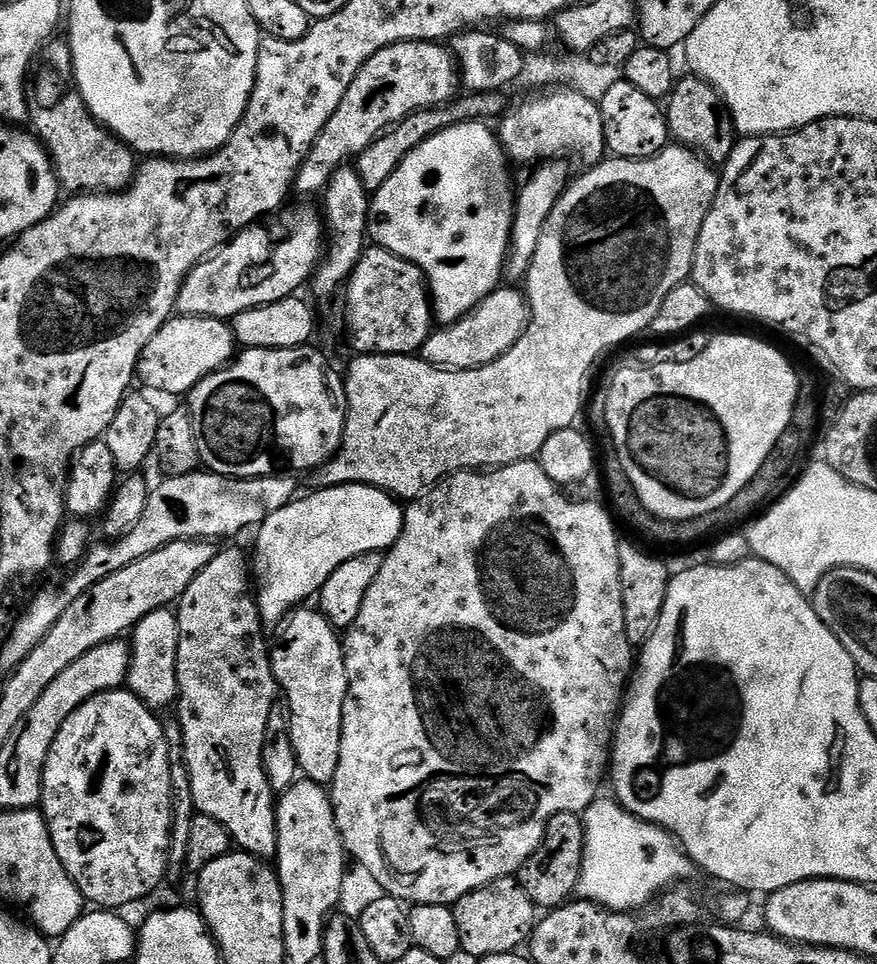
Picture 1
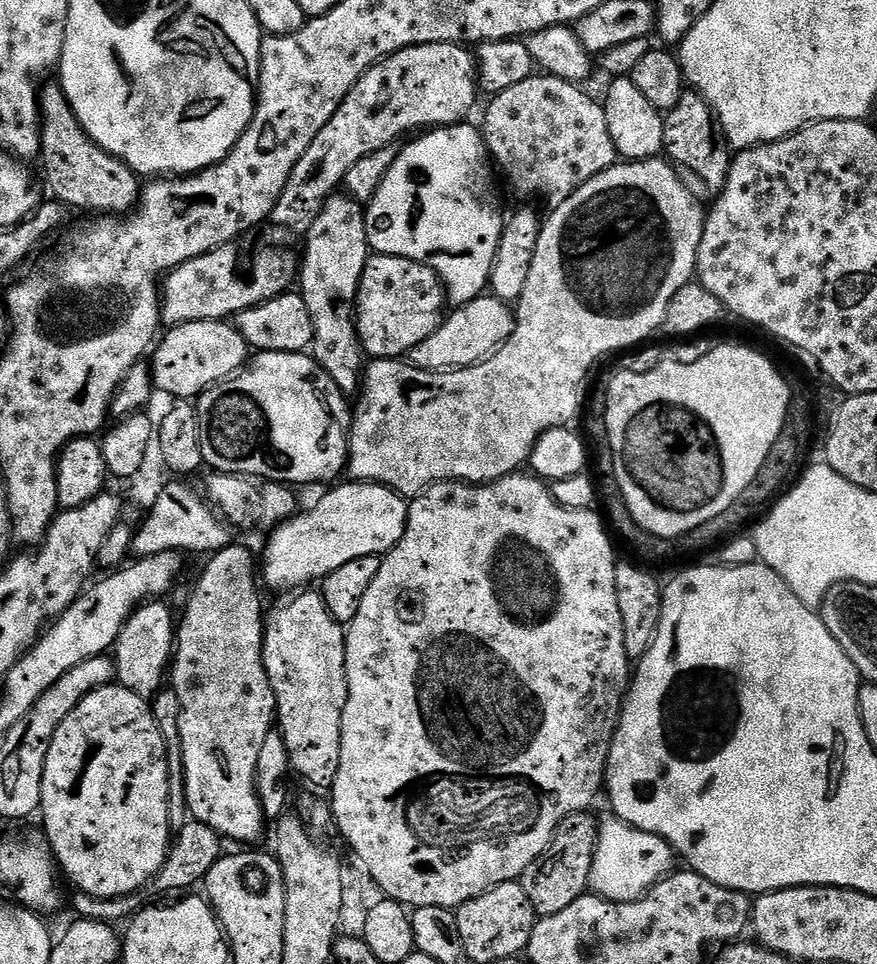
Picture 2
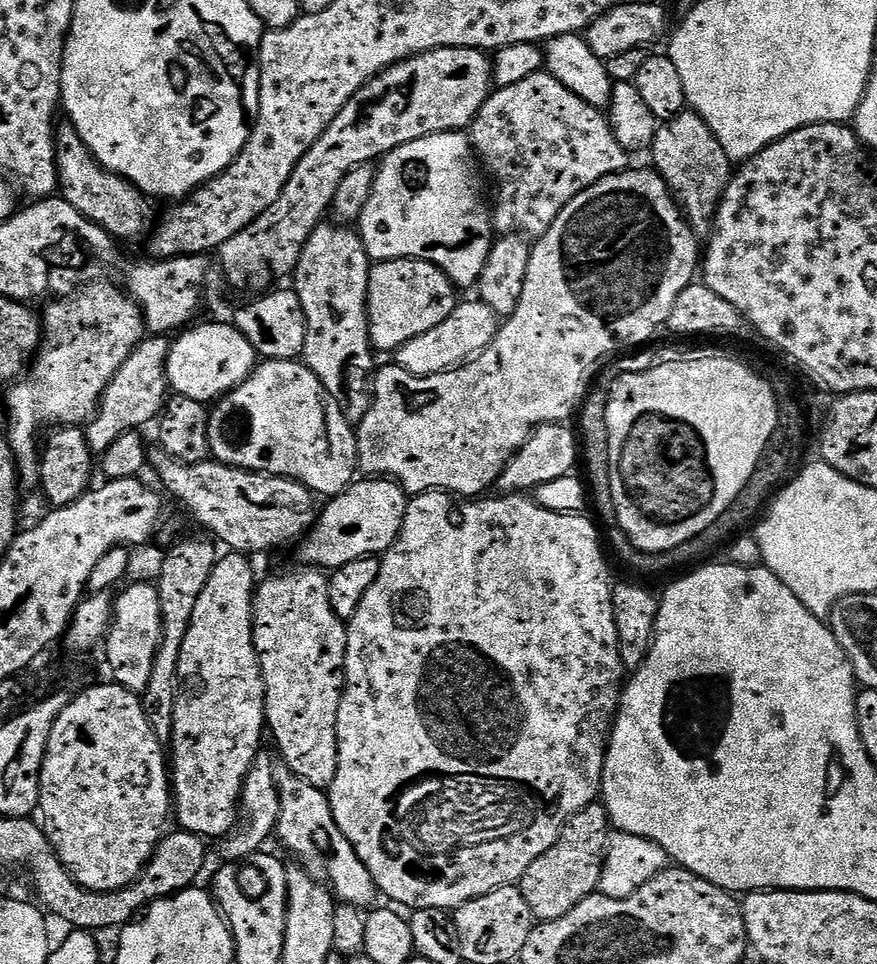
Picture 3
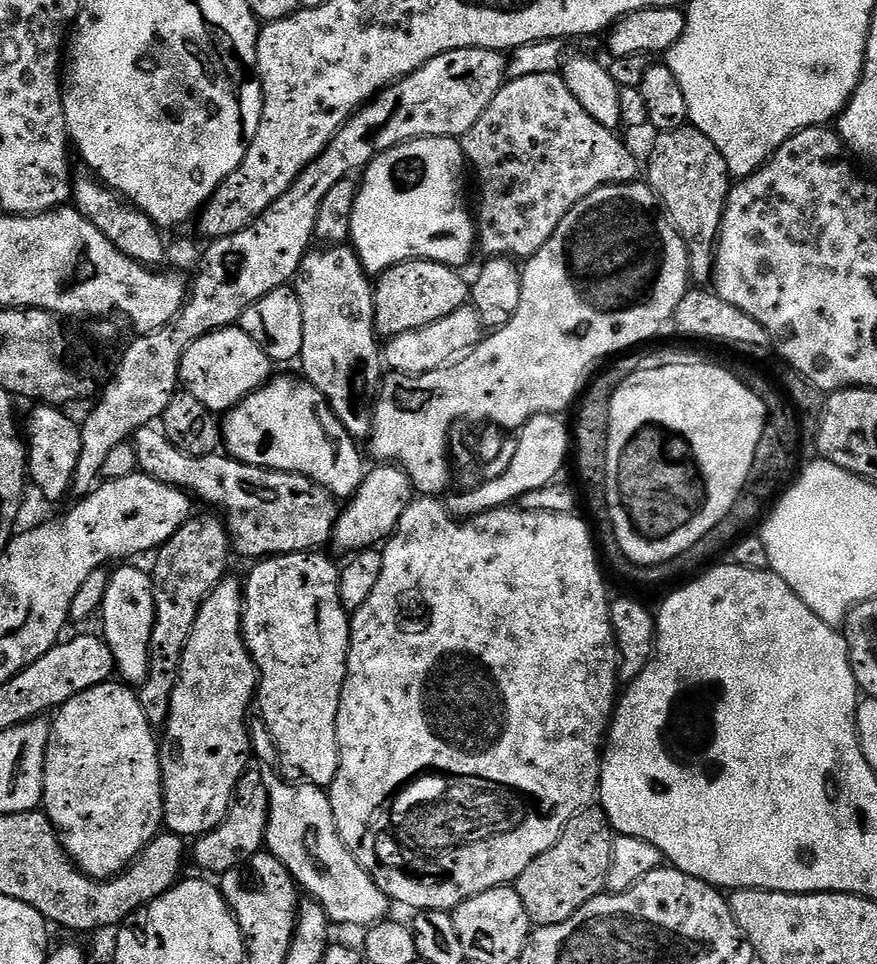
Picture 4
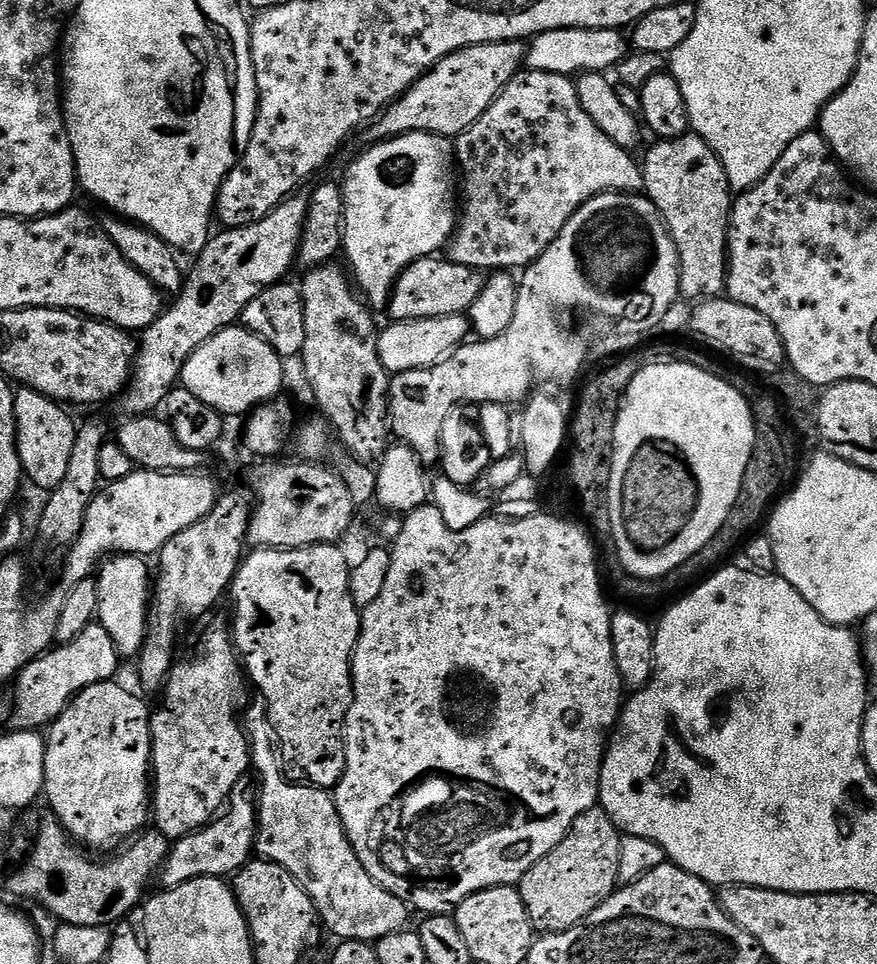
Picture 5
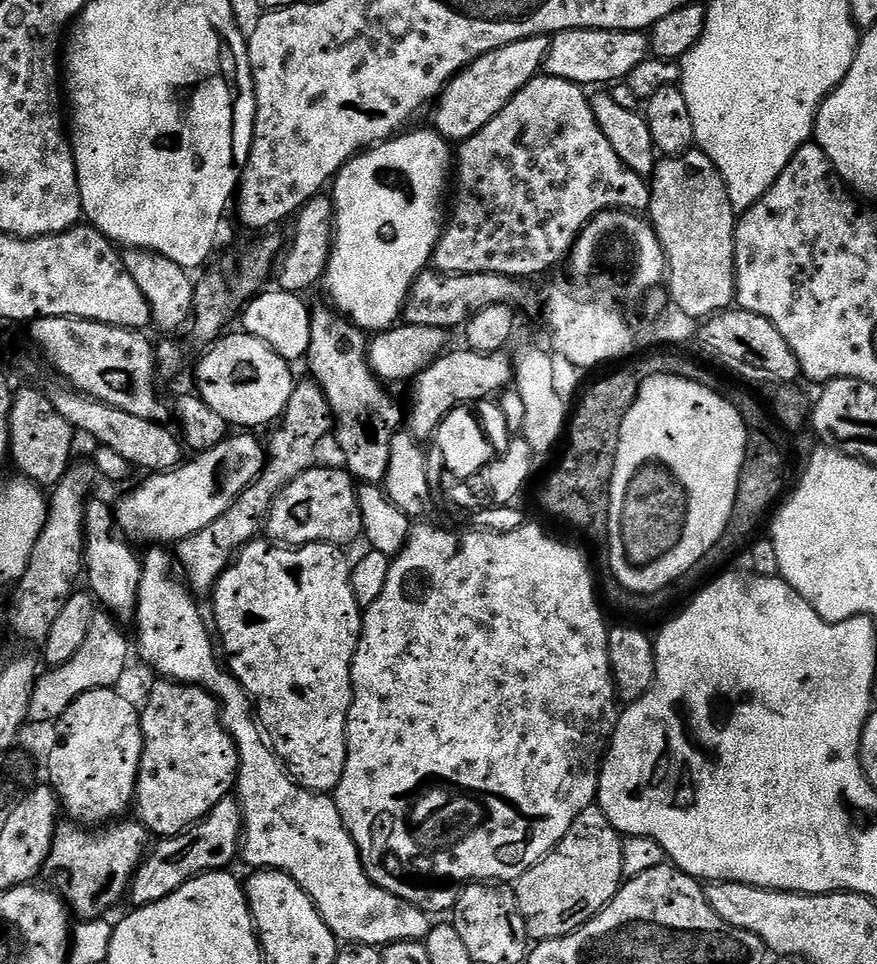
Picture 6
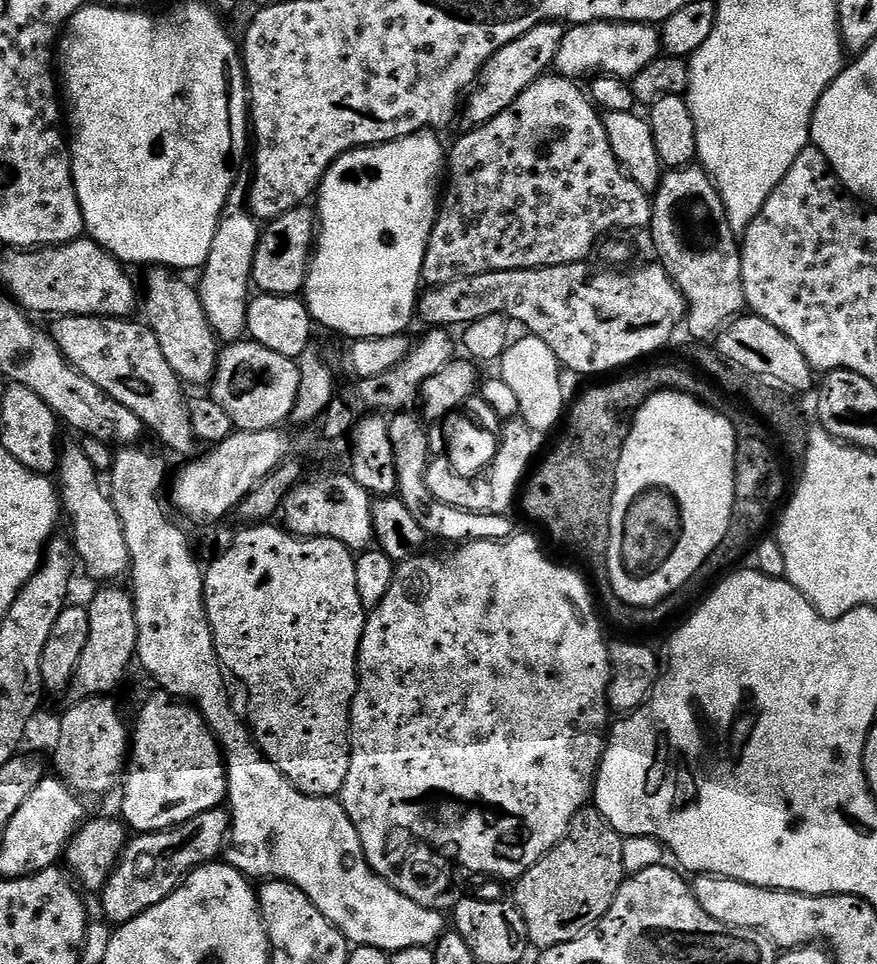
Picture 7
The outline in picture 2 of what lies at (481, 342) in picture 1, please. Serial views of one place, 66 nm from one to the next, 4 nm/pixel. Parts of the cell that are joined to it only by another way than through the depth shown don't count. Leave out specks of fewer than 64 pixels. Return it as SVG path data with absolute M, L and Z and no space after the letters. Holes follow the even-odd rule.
M485 294L461 305L445 315L444 322L410 353L415 367L425 368L427 372L451 372L458 368L469 368L481 364L495 354L510 338L516 328L513 309L498 297ZM456 311L456 312L452 312Z

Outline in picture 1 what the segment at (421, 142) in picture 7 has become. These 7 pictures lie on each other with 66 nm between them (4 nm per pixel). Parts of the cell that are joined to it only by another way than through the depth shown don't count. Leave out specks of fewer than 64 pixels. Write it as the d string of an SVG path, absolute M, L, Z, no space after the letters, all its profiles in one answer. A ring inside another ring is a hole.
M469 122L467 124L451 124L436 132L422 146L418 146L410 154L406 154L404 161L386 178L386 182L371 197L368 205L368 234L373 245L385 248L396 256L416 264L424 272L426 283L430 289L430 299L434 305L434 316L441 325L447 326L461 320L467 312L473 312L490 293L501 287L504 274L504 262L508 259L508 240L512 237L512 209L514 207L514 184L508 181L508 168L510 161L500 146L497 133L492 132L487 123Z

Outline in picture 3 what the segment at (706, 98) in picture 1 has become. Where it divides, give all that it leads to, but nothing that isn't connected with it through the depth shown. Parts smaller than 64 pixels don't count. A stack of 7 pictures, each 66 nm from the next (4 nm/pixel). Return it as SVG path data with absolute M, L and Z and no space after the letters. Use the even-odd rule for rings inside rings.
M685 110L657 127L656 136L650 145L651 152L651 167L672 191L688 225L697 237L707 237L713 231L720 199L724 197L724 191L734 171L733 161L729 160L726 150L722 150L722 142L714 138L714 130L706 126L698 113Z

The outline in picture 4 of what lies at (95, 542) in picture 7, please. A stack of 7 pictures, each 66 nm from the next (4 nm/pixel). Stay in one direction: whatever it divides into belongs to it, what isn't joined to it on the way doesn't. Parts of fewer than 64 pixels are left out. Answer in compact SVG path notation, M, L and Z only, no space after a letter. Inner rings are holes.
M120 566L108 577L106 598L98 613L104 623L102 638L110 646L116 663L115 675L129 686L139 686L146 678L150 666L150 634L154 634L154 590L152 578L140 568Z

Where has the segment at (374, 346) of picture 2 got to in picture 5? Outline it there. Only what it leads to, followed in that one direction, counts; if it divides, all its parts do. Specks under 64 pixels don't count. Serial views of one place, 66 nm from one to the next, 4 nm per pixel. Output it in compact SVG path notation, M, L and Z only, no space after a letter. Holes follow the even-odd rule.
M423 256L421 260L408 265L397 278L386 312L392 315L393 321L442 318L450 314L463 316L470 306L474 306L478 294L482 294L484 282L485 277L475 268L458 266L447 258Z

